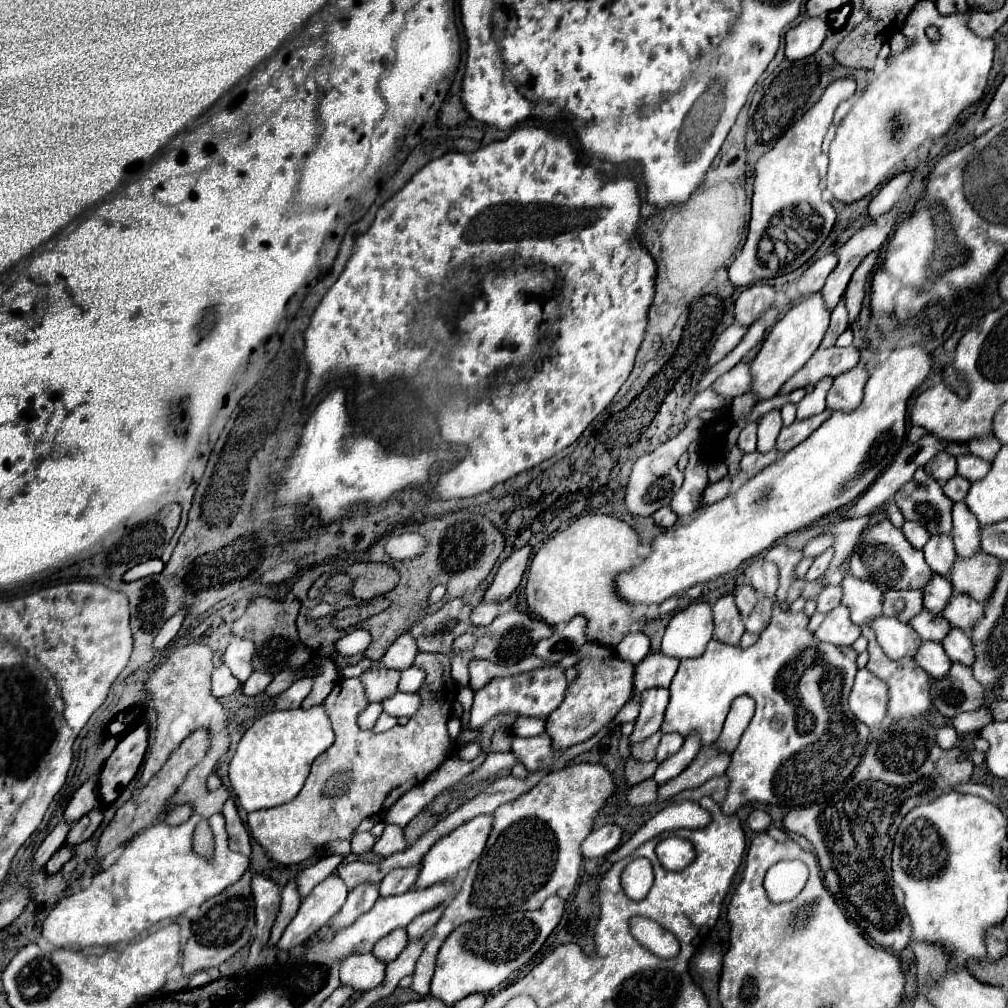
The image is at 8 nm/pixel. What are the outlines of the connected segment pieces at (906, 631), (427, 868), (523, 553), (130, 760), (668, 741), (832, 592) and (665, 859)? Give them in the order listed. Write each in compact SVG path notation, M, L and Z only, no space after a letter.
M880 615L876 619L870 619L870 623L866 625L872 627L876 641L890 659L914 655L920 645L920 637L916 635L916 631L906 623L900 623L898 619Z
M480 815L480 817L474 817L470 819L468 823L460 825L458 829L450 831L448 835L440 837L432 847L430 851L424 855L422 859L422 867L420 867L420 873L418 873L418 879L414 883L412 889L426 889L430 885L436 885L436 883L442 883L444 879L452 879L454 875L458 875L460 871L468 869L470 863L480 857L480 853L484 851L484 845L486 845L486 839L488 839L488 833L492 829L492 817L490 815Z
M522 547L518 551L514 551L498 569L492 585L486 589L482 603L500 603L510 599L510 595L516 591L516 587L522 581L522 575L526 571L528 565L528 555L530 555L530 547Z
M138 725L134 731L122 737L114 753L108 757L98 781L100 783L98 789L100 793L104 793L104 807L114 803L120 791L132 781L142 763L146 745L148 745L146 725Z
M666 733L666 735L662 735L662 739L660 739L660 745L658 745L658 749L656 749L656 761L660 763L660 761L664 761L666 757L670 757L670 755L674 755L680 747L682 747L682 735L680 733Z
M828 585L822 589L822 593L816 597L816 611L818 613L830 613L834 607L840 605L842 591L840 585Z
M666 837L664 841L660 841L656 845L656 855L658 855L660 863L672 871L684 869L694 859L692 845L680 837Z

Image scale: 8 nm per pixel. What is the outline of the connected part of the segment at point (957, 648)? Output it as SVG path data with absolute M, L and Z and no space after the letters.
M952 627L952 631L948 631L948 639L944 639L942 643L946 655L952 661L964 663L964 665L972 665L974 661L974 651L972 651L972 643L968 639L968 635L964 631L960 631L958 627Z

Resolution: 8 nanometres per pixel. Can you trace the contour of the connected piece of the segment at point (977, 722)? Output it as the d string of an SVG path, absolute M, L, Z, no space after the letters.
M982 707L980 711L965 712L956 715L956 719L952 719L952 727L958 731L958 733L968 733L968 731L979 731L988 725L992 721L992 715L990 715L990 709Z

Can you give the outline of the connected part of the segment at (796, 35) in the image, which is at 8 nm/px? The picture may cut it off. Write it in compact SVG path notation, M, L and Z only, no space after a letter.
M806 17L802 23L798 23L796 27L788 29L786 33L786 59L796 61L796 59L804 59L808 55L814 55L824 37L826 37L826 21L820 17Z

